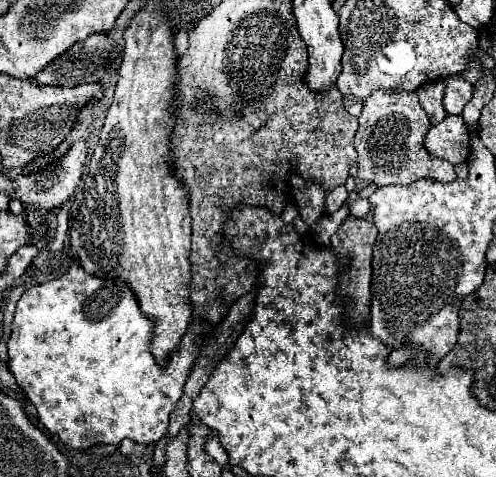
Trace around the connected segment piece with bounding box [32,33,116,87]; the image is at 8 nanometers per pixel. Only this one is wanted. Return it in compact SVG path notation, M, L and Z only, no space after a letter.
M94 33L88 39L78 41L68 51L64 51L58 59L46 65L46 69L40 71L32 81L38 85L68 85L68 87L80 83L98 83L106 75L114 59L116 59L116 43L106 33Z

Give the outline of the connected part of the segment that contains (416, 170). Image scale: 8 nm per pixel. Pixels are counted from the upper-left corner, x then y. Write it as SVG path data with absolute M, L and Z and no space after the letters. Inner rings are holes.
M378 89L366 101L358 117L358 131L354 137L354 147L358 153L358 173L362 183L374 183L378 187L398 183L410 185L418 179L432 179L450 183L456 179L454 165L432 157L424 147L424 135L430 127L426 111L418 103L418 95L412 91L388 91Z

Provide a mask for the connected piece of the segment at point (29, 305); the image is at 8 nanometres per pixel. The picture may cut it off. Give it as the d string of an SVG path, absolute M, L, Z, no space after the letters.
M74 265L68 269L66 275L34 285L30 289L26 289L20 297L20 301L16 303L16 311L14 311L14 319L12 319L12 331L8 337L8 369L14 375L16 383L22 387L26 399L36 407L38 411L38 419L40 423L54 435L58 435L58 439L72 447L72 449L90 449L96 445L120 445L124 439L132 439L134 443L142 443L142 445L150 445L150 443L158 443L162 439L162 429L168 429L168 417L176 405L176 401L180 399L182 393L182 385L186 383L188 371L192 369L202 345L204 345L204 337L210 333L208 325L204 321L200 321L198 317L194 317L192 325L188 327L188 333L184 335L184 341L180 345L180 351L176 351L176 355L172 357L172 361L166 367L160 367L156 363L156 359L150 353L150 339L152 339L152 321L148 321L148 317L144 317L140 313L140 307L136 303L136 297L132 295L132 291L128 289L128 285L124 285L122 281L106 281L106 279L98 279L94 275L88 275L84 269L80 269L80 265Z

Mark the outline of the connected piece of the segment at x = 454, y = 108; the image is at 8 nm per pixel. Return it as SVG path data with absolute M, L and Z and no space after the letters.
M448 77L446 79L446 95L444 95L444 109L452 115L460 115L464 105L472 99L472 85L462 77Z

